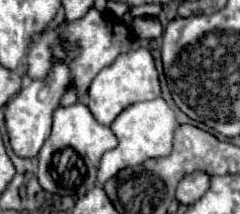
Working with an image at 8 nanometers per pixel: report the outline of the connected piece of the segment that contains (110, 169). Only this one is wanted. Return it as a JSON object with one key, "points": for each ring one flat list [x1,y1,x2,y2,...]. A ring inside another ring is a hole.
{"points":[[155,98,155,100,149,100,149,102,137,102,129,108,125,108,111,124,111,130,117,136,119,144,117,144,117,148,103,154,101,166,99,166,99,172,97,172,97,182,105,184,119,170,129,168,129,166,139,166,141,162,145,162,149,158,169,156,173,132,175,132,177,126,179,126,179,122,175,120,173,110,169,108,169,104,163,98]]}

